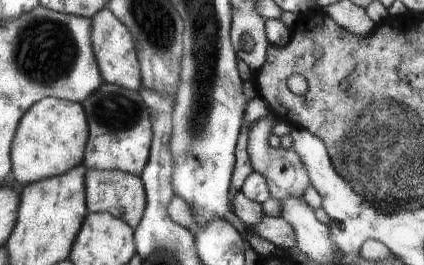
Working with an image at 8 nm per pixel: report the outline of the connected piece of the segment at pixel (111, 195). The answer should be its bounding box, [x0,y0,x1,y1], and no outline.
[86,169,146,228]

